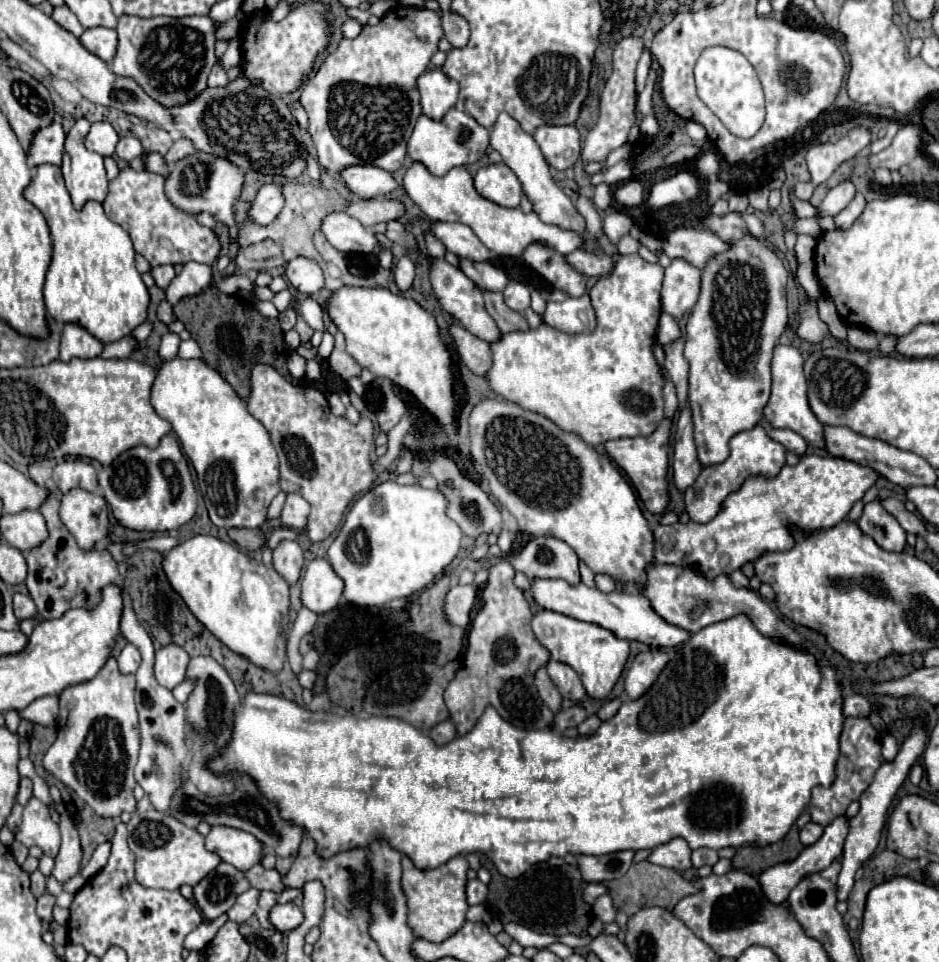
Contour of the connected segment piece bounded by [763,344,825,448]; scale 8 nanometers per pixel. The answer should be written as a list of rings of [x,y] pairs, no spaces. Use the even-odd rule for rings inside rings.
[[[777,344],[775,352],[773,352],[771,370],[773,370],[773,388],[771,388],[771,398],[769,398],[769,402],[765,406],[765,412],[763,412],[767,424],[771,428],[789,428],[789,430],[797,432],[799,436],[803,436],[807,444],[811,444],[815,448],[825,448],[823,424],[817,420],[817,416],[809,408],[807,382],[805,382],[805,374],[803,374],[803,356],[801,356],[801,352],[793,346]]]

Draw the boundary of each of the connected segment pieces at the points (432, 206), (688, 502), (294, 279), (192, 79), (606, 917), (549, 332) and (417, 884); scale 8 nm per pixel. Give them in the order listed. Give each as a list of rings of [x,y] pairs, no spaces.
[[[411,162],[407,164],[407,172],[403,176],[403,188],[429,220],[461,222],[471,226],[479,240],[497,256],[521,256],[523,250],[533,242],[543,242],[561,254],[569,254],[581,248],[583,242],[577,232],[567,232],[559,226],[545,224],[535,212],[523,214],[519,208],[503,208],[485,200],[475,192],[473,178],[463,166],[449,170],[445,176],[433,176],[423,164]]]
[[[757,424],[751,430],[735,434],[729,442],[729,448],[731,448],[731,454],[725,462],[703,468],[699,478],[693,482],[693,486],[689,486],[685,490],[685,508],[689,512],[689,518],[699,524],[709,522],[721,510],[721,502],[731,492],[735,492],[749,476],[755,476],[755,474],[777,476],[785,464],[785,448],[779,442],[775,442],[773,438],[769,438],[769,434],[765,432],[765,428],[761,424]]]
[[[303,256],[287,264],[285,276],[289,284],[301,294],[315,294],[323,288],[323,270],[319,268],[317,262],[303,258]]]
[[[121,16],[119,48],[111,64],[117,76],[125,76],[141,84],[141,88],[153,96],[163,108],[187,104],[195,100],[207,88],[207,76],[215,64],[215,26],[207,16],[185,18],[137,18]]]
[[[603,894],[601,898],[597,898],[595,906],[593,906],[595,916],[599,916],[603,920],[603,924],[609,924],[615,920],[615,908],[611,904],[611,898],[607,894]]]
[[[629,254],[629,256],[621,256],[619,262],[615,264],[611,276],[603,276],[595,282],[595,286],[589,290],[591,296],[591,304],[597,316],[597,326],[593,332],[589,334],[565,334],[559,332],[547,324],[541,324],[537,330],[527,330],[527,332],[509,332],[503,334],[499,342],[491,344],[493,350],[493,368],[487,374],[487,382],[489,386],[495,390],[495,394],[499,394],[505,400],[511,400],[515,404],[519,404],[523,410],[531,410],[537,412],[549,420],[553,420],[559,428],[573,432],[577,436],[581,436],[589,446],[599,446],[605,444],[607,440],[617,440],[617,438],[633,438],[633,436],[649,436],[655,432],[657,424],[663,420],[663,384],[665,378],[661,374],[661,368],[653,356],[653,344],[655,344],[655,332],[657,332],[657,322],[659,322],[659,314],[661,314],[661,302],[659,302],[659,292],[661,292],[661,282],[663,282],[663,266],[661,264],[649,264],[645,262],[639,254]]]
[[[407,856],[403,858],[401,888],[405,892],[407,908],[409,908],[407,924],[413,930],[415,938],[429,940],[429,942],[443,942],[465,924],[465,912],[469,908],[465,898],[467,870],[469,864],[463,856],[455,856],[447,864],[433,870],[419,870],[413,866],[413,862]]]

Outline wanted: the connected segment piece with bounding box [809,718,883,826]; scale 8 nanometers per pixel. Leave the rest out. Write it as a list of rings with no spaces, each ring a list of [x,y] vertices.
[[[845,718],[843,732],[841,732],[841,756],[839,756],[839,762],[837,762],[837,780],[827,790],[821,788],[821,786],[817,786],[813,790],[813,798],[811,798],[811,804],[809,804],[809,814],[811,814],[813,822],[817,822],[821,826],[827,826],[837,816],[843,816],[847,806],[853,800],[859,800],[859,796],[873,782],[873,774],[883,764],[881,742],[879,742],[877,736],[879,734],[873,728],[873,724],[869,722],[869,718]]]

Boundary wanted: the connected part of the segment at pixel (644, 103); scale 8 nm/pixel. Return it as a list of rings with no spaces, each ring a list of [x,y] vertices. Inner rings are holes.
[[[653,60],[645,90],[639,94],[639,108],[641,108],[641,116],[647,116],[647,114],[652,111],[651,100],[658,69],[659,65],[657,61]]]

